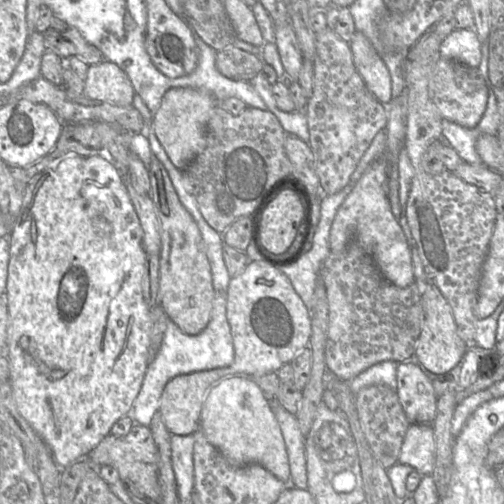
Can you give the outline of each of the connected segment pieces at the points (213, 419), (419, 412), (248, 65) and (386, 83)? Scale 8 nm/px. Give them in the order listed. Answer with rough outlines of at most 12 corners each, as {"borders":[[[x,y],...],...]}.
{"borders":[[[250,376],[204,396],[199,429],[229,465],[290,483],[269,401]],[[399,362],[398,399],[409,423],[432,424],[438,397],[416,362]],[[235,46],[216,52],[216,68],[232,80],[250,81],[263,61]],[[359,31],[348,44],[355,68],[383,105],[392,81],[381,55]]]}

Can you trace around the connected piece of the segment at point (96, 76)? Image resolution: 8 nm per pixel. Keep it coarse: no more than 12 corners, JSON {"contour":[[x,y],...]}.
{"contour":[[104,60],[88,66],[84,95],[131,106],[127,74]]}

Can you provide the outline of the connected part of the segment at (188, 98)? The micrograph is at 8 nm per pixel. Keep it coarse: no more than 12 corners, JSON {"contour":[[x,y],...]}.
{"contour":[[194,88],[167,90],[153,129],[184,171],[205,149],[219,104]]}

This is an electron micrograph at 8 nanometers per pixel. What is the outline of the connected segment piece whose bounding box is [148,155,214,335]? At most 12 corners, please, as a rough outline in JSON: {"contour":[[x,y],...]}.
{"contour":[[153,155],[161,234],[158,305],[183,333],[214,298],[202,235]]}

